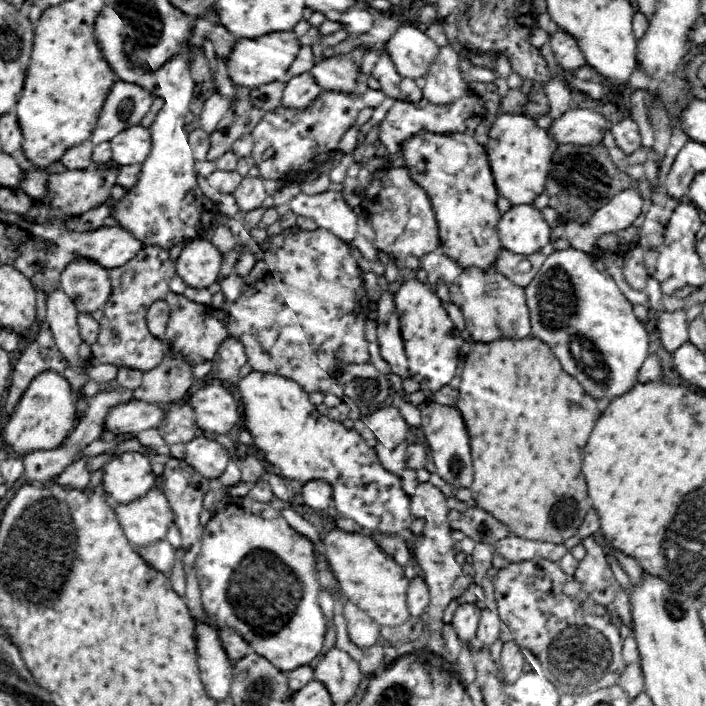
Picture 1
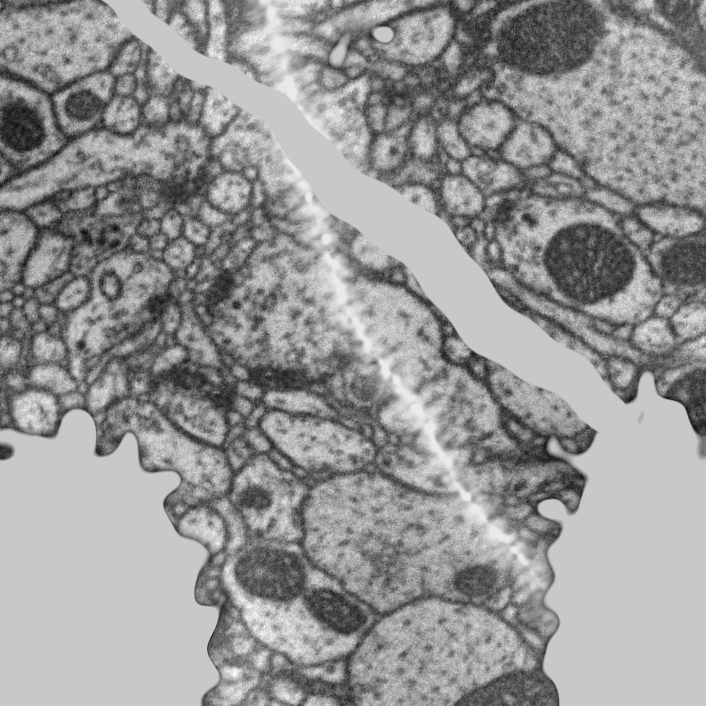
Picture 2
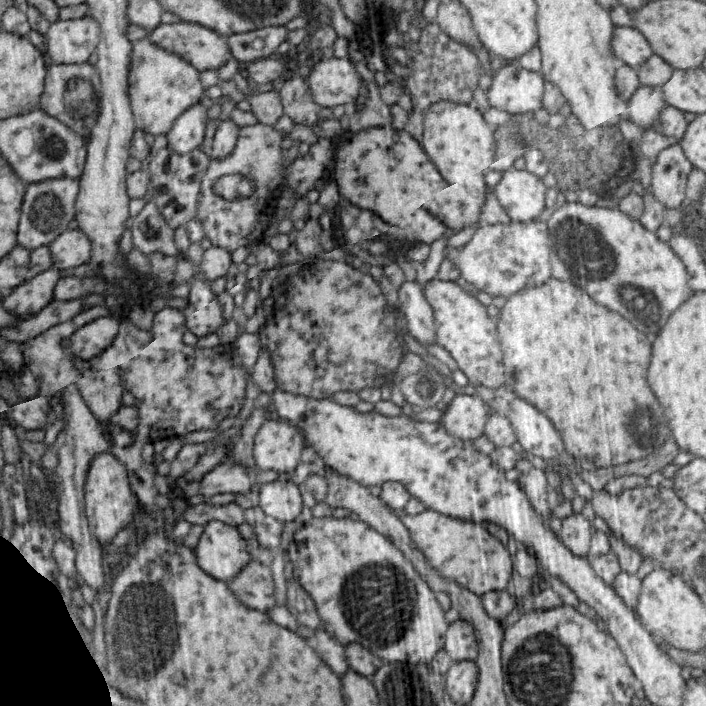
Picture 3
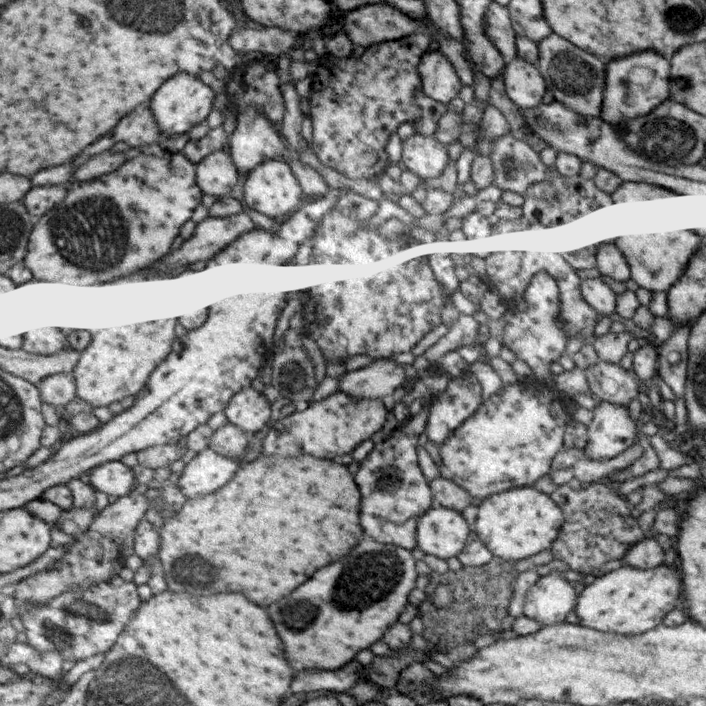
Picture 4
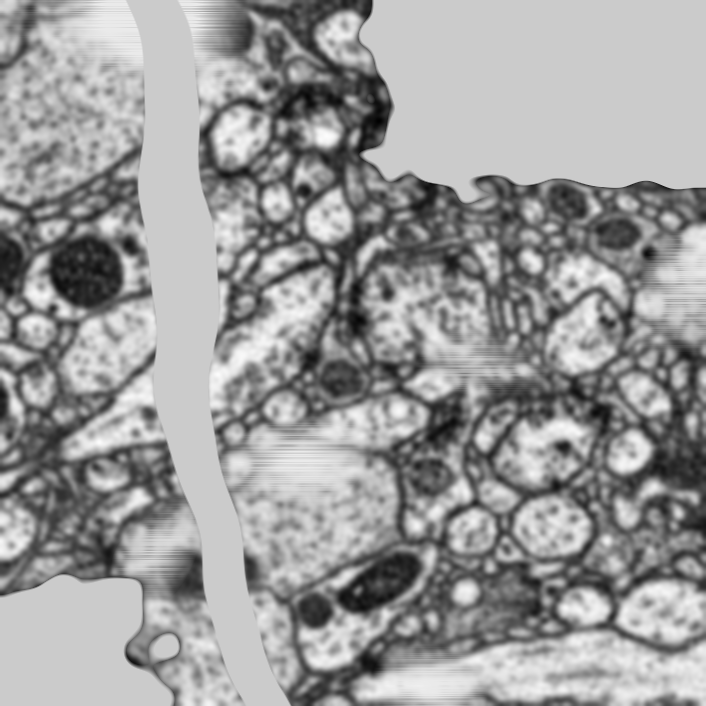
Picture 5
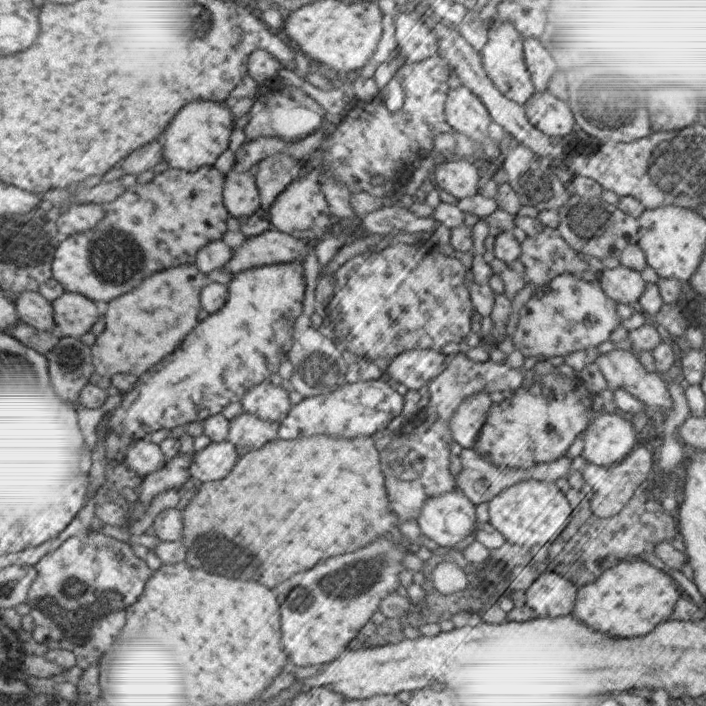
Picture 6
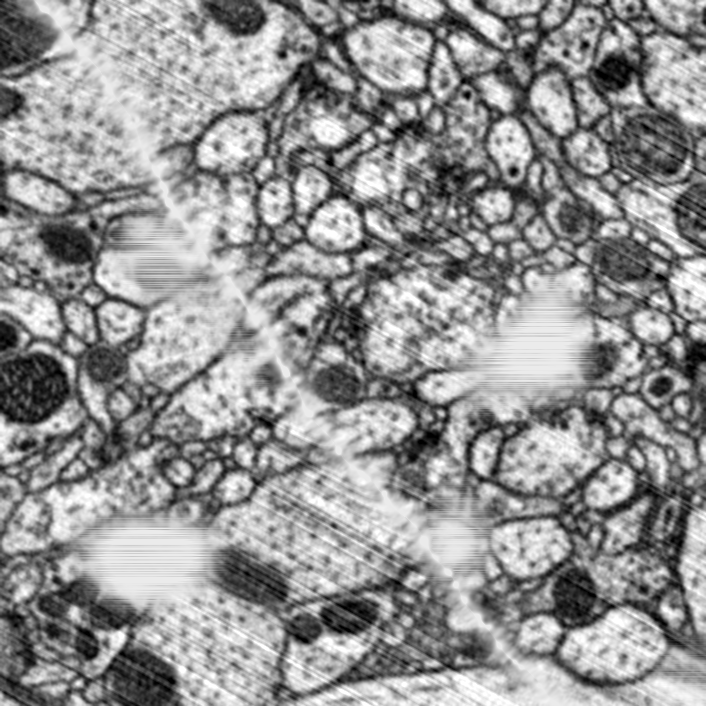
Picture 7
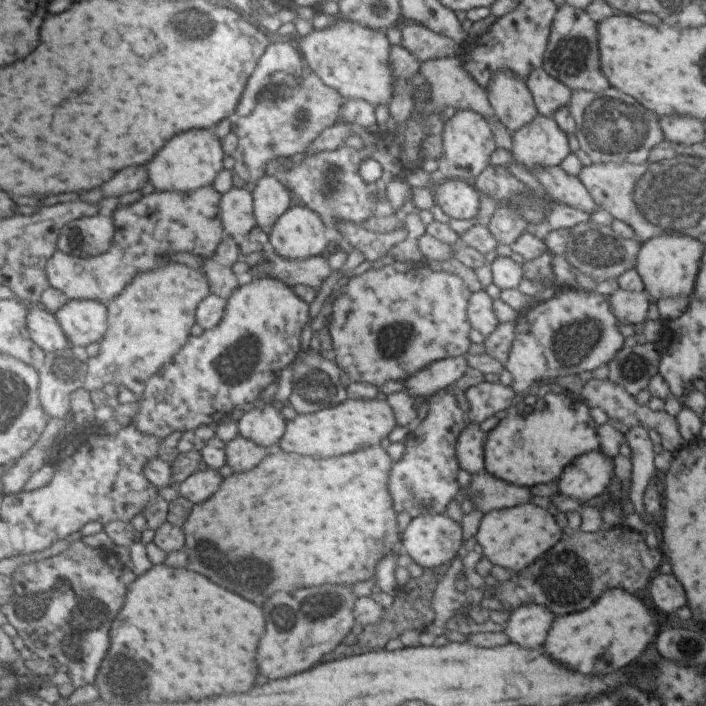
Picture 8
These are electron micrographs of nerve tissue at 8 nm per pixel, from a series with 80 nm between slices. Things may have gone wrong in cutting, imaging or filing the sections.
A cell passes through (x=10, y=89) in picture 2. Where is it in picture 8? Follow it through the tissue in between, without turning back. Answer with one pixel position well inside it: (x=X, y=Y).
(x=683, y=130)

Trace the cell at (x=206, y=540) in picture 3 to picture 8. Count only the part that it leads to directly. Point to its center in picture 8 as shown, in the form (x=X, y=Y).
(x=193, y=160)

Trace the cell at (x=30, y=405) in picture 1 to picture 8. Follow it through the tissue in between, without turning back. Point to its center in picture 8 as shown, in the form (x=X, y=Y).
(x=348, y=57)

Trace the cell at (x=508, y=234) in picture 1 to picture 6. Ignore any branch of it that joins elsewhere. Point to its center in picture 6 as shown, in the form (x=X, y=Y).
(x=448, y=519)

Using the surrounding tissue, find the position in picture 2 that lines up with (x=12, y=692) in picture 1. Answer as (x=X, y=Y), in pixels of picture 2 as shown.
(x=696, y=23)

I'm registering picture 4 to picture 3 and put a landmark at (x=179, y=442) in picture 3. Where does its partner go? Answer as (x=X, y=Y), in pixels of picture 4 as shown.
(x=305, y=87)

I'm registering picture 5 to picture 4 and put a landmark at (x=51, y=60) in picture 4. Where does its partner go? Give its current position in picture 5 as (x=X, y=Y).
(x=71, y=86)

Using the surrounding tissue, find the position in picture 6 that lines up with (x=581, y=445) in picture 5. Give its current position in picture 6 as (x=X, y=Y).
(x=566, y=426)

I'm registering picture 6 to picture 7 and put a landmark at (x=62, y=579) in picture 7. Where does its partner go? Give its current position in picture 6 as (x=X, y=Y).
(x=48, y=575)

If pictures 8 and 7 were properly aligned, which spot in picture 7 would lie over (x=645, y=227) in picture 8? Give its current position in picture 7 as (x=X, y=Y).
(x=677, y=248)

